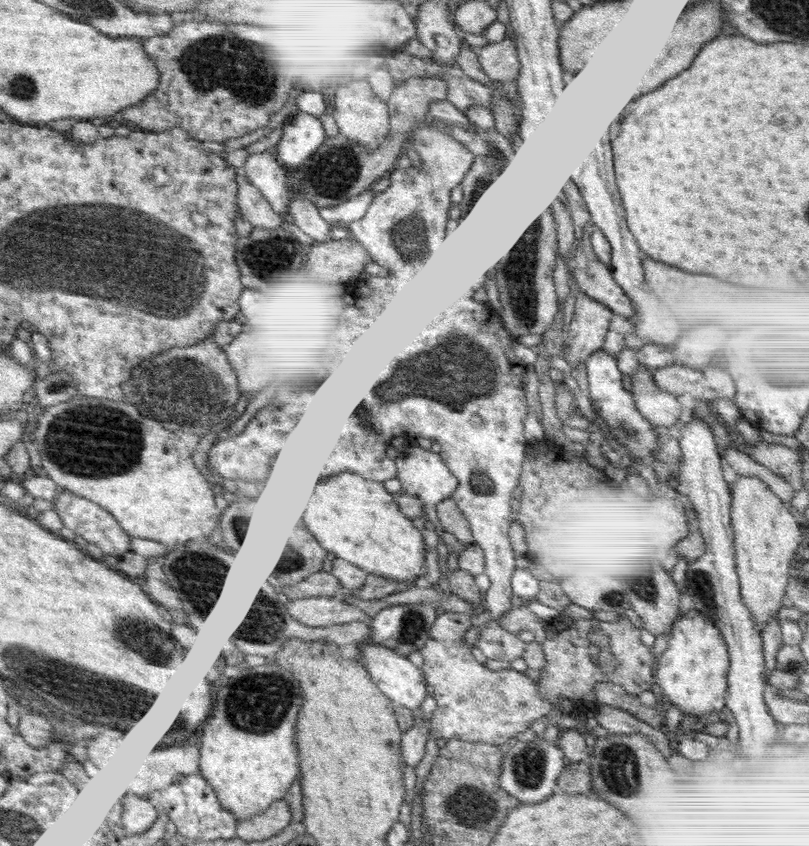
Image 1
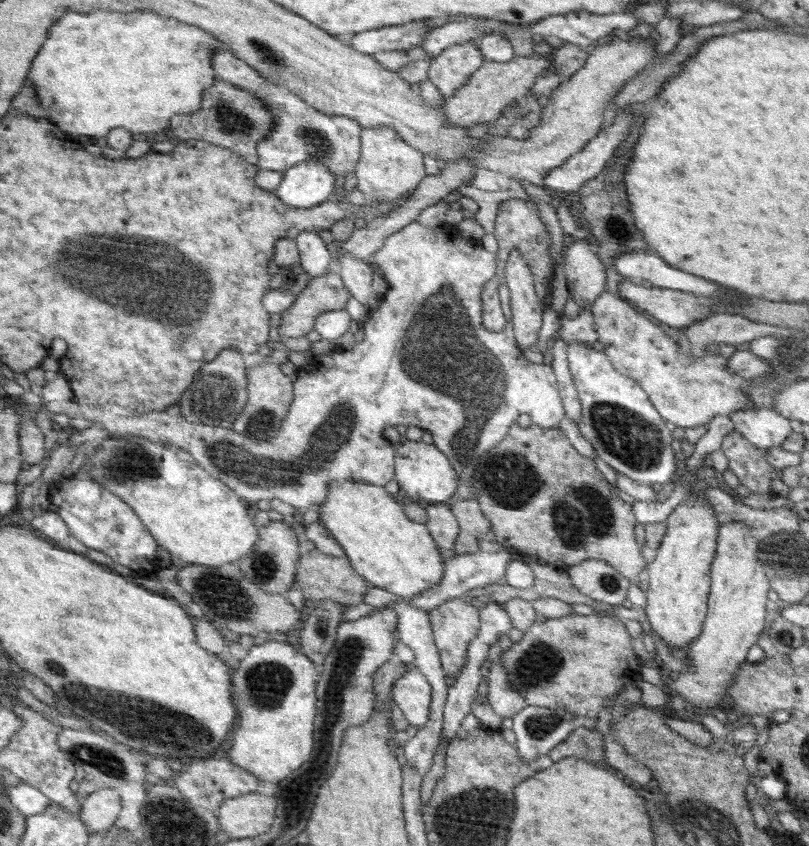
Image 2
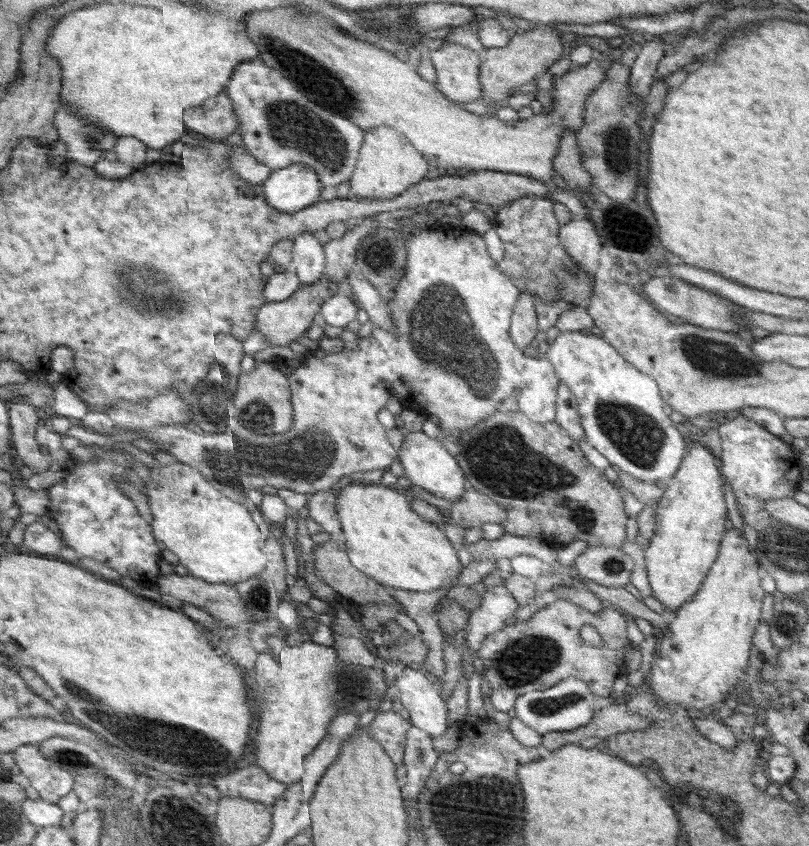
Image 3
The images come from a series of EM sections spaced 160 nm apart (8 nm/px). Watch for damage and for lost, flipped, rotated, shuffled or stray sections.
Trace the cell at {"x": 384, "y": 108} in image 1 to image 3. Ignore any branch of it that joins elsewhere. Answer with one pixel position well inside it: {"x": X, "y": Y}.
{"x": 389, "y": 164}

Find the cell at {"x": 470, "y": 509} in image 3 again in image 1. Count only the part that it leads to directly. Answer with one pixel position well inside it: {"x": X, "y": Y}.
{"x": 451, "y": 517}

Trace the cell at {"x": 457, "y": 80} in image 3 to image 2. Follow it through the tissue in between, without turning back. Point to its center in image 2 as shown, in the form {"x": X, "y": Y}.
{"x": 448, "y": 72}

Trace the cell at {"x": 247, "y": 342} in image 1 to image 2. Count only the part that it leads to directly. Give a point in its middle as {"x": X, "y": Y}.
{"x": 270, "y": 392}

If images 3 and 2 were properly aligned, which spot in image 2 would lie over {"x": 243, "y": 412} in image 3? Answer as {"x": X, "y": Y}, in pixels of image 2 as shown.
{"x": 245, "y": 423}

